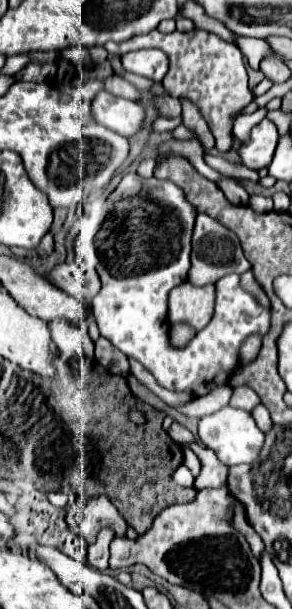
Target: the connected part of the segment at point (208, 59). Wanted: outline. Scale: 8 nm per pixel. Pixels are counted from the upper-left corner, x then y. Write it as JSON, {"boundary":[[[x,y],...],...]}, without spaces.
{"boundary":[[[154,29],[152,33],[138,35],[122,43],[108,41],[104,43],[104,47],[108,53],[116,53],[116,55],[138,51],[138,49],[150,49],[150,47],[164,51],[168,55],[170,69],[162,81],[162,87],[166,89],[168,95],[184,97],[194,105],[198,105],[202,117],[206,119],[216,139],[216,149],[220,153],[228,153],[234,143],[234,135],[232,135],[234,119],[254,99],[252,91],[248,89],[248,73],[246,73],[244,57],[236,45],[226,43],[218,35],[208,33],[204,29],[192,29],[188,33],[174,31],[174,33],[176,35],[164,35],[158,29]]]}

